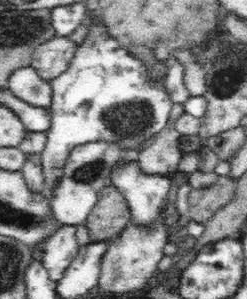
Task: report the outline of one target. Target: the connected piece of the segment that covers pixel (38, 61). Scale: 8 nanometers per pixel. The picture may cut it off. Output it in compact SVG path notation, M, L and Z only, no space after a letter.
M55 35L48 42L36 46L31 66L42 80L54 79L70 66L78 47L79 44L68 37Z

